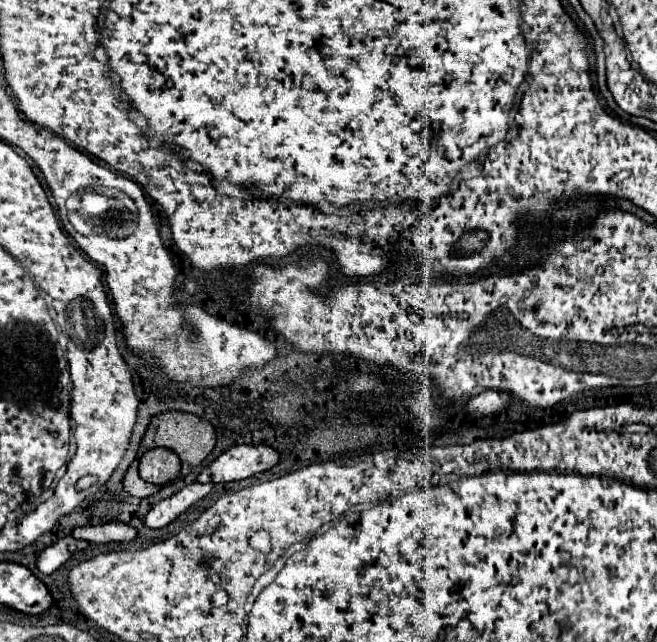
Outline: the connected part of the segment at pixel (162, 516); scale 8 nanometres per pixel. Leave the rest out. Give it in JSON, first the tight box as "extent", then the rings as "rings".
{"extent":[144,483,212,529],"rings":[[[192,483],[186,485],[182,491],[178,491],[176,495],[162,499],[160,503],[156,503],[144,517],[144,525],[150,529],[162,529],[168,523],[172,523],[180,513],[184,513],[194,501],[202,499],[204,495],[208,495],[212,491],[212,483]]]}

